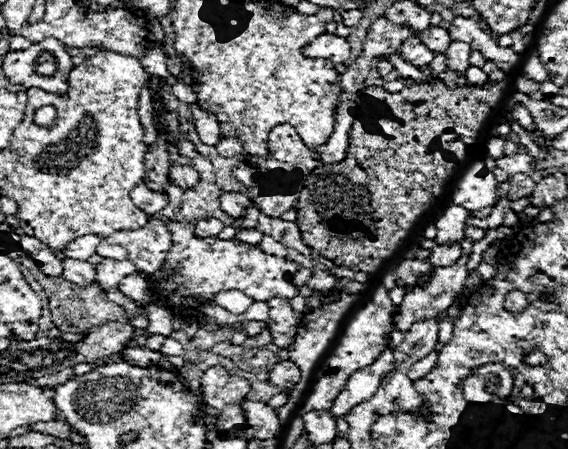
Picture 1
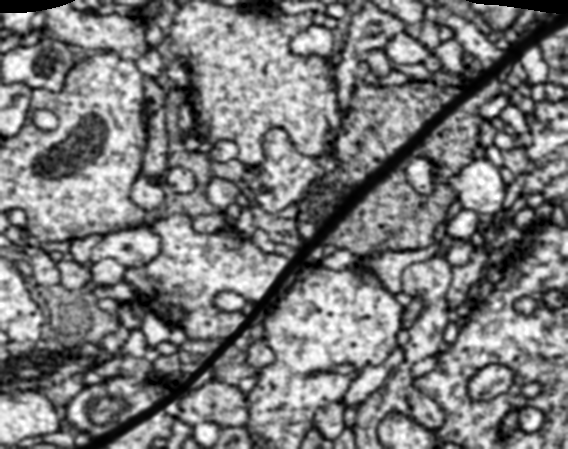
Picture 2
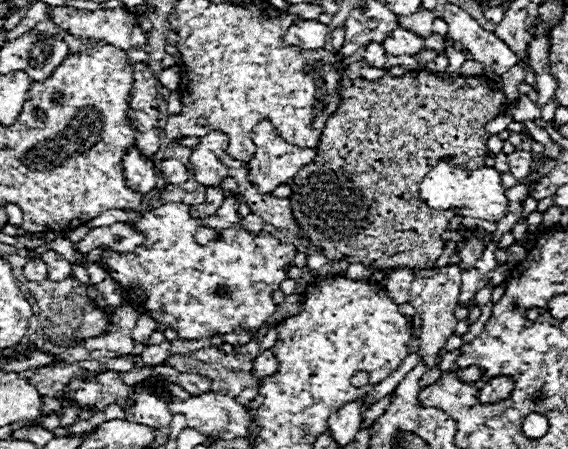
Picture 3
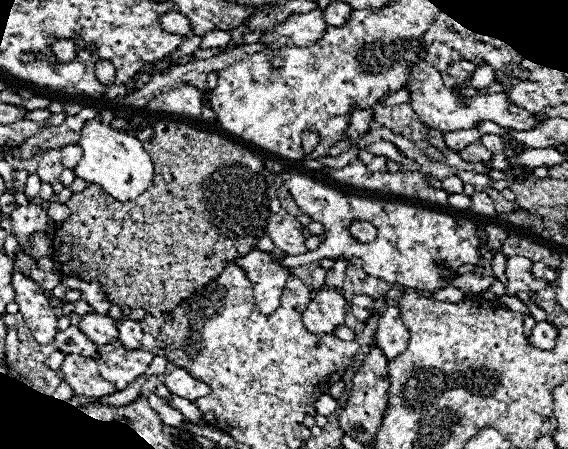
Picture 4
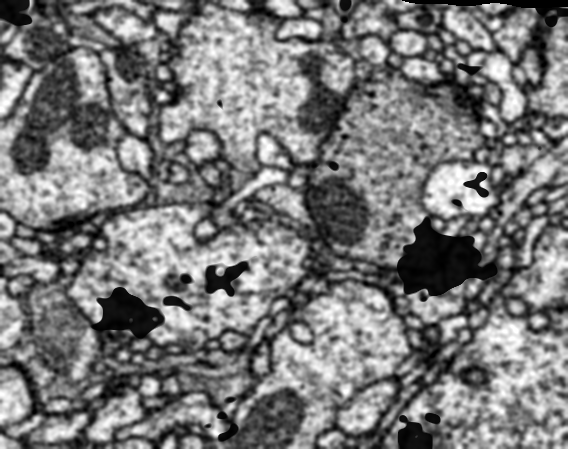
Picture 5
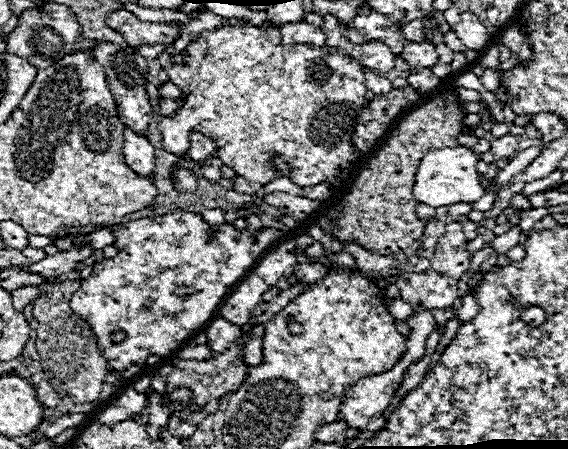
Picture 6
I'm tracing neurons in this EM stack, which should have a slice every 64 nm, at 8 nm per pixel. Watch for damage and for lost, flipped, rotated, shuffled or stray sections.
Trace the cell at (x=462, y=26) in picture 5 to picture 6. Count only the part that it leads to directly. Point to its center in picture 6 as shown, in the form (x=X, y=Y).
(x=473, y=34)

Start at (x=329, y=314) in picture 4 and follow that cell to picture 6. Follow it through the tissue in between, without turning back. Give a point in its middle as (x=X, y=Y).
(x=200, y=148)

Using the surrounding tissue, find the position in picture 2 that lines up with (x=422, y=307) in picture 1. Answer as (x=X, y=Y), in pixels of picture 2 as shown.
(x=430, y=308)

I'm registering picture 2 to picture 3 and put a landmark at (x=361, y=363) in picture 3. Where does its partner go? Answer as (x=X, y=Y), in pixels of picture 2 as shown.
(x=352, y=352)

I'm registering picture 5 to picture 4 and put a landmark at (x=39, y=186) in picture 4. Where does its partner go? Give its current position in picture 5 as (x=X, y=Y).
(x=519, y=140)

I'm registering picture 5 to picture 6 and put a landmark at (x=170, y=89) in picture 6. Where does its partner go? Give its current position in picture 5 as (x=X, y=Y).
(x=165, y=83)

